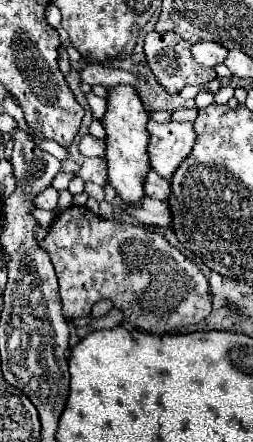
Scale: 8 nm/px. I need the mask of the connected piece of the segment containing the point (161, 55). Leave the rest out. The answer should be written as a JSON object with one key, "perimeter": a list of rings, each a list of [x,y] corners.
{"perimeter":[[[149,32],[145,36],[147,62],[157,76],[159,84],[173,94],[183,86],[199,86],[211,78],[215,72],[211,68],[199,66],[191,56],[191,44],[173,32]]]}

